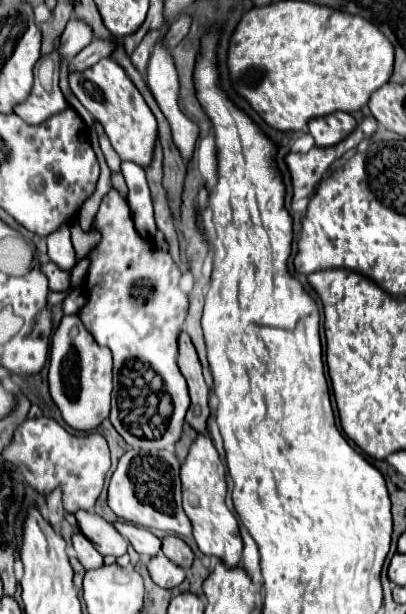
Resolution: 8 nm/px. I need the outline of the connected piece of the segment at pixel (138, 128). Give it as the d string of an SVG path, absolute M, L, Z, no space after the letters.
M100 59L94 67L88 67L82 73L70 71L68 83L72 93L78 97L78 101L92 113L94 119L102 123L118 157L122 161L138 163L142 167L150 165L154 141L158 135L156 117L152 115L150 107L146 105L140 91L126 75L126 71L114 59Z

